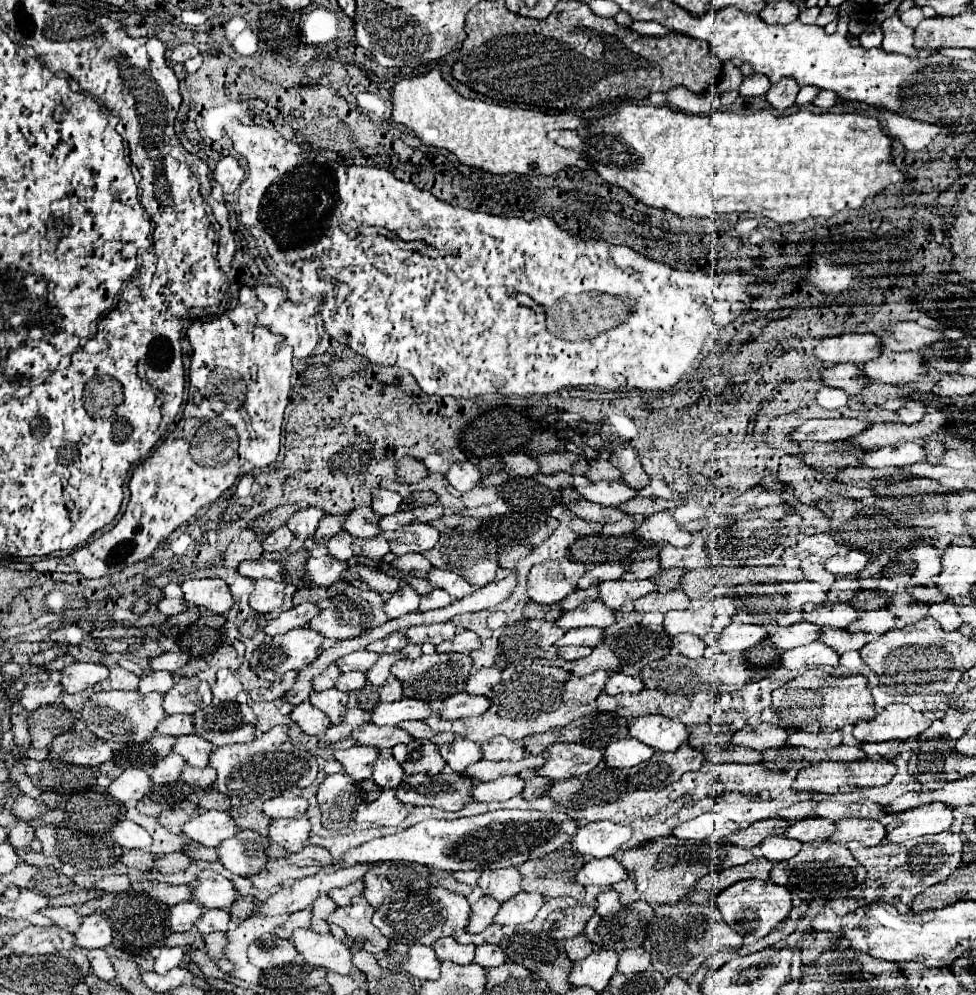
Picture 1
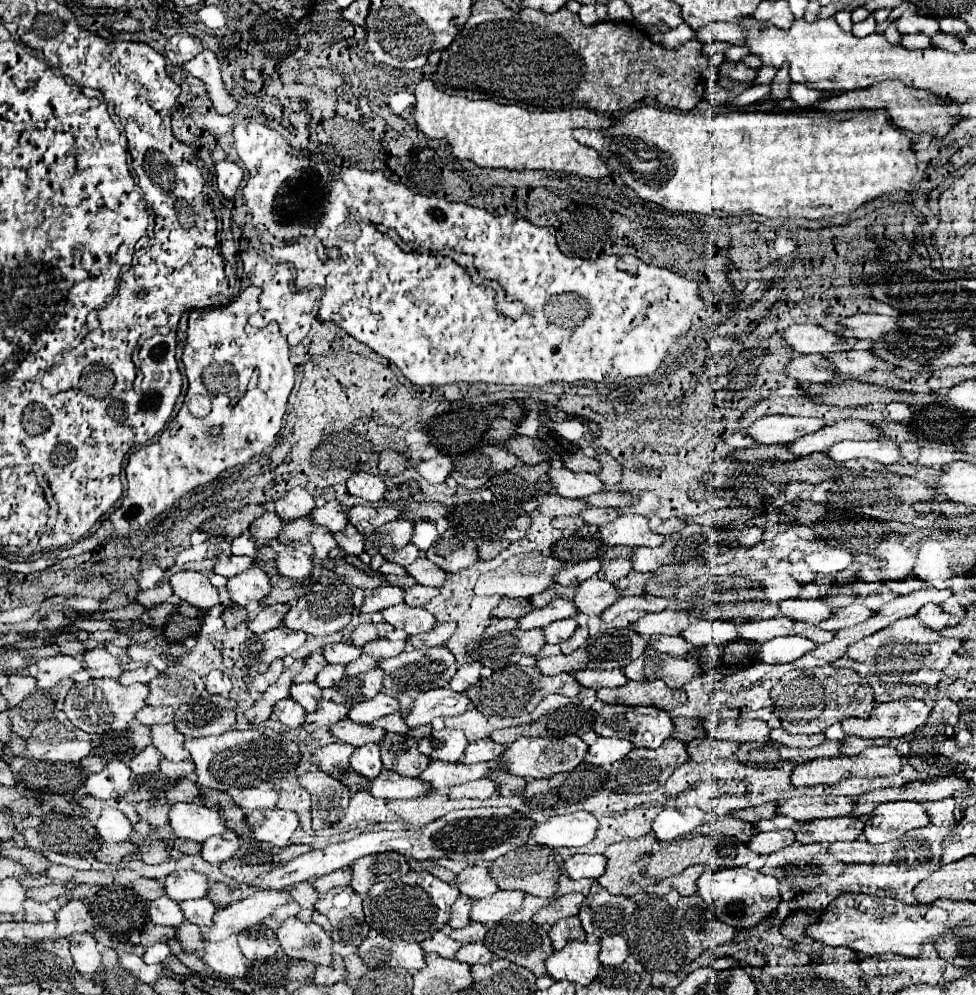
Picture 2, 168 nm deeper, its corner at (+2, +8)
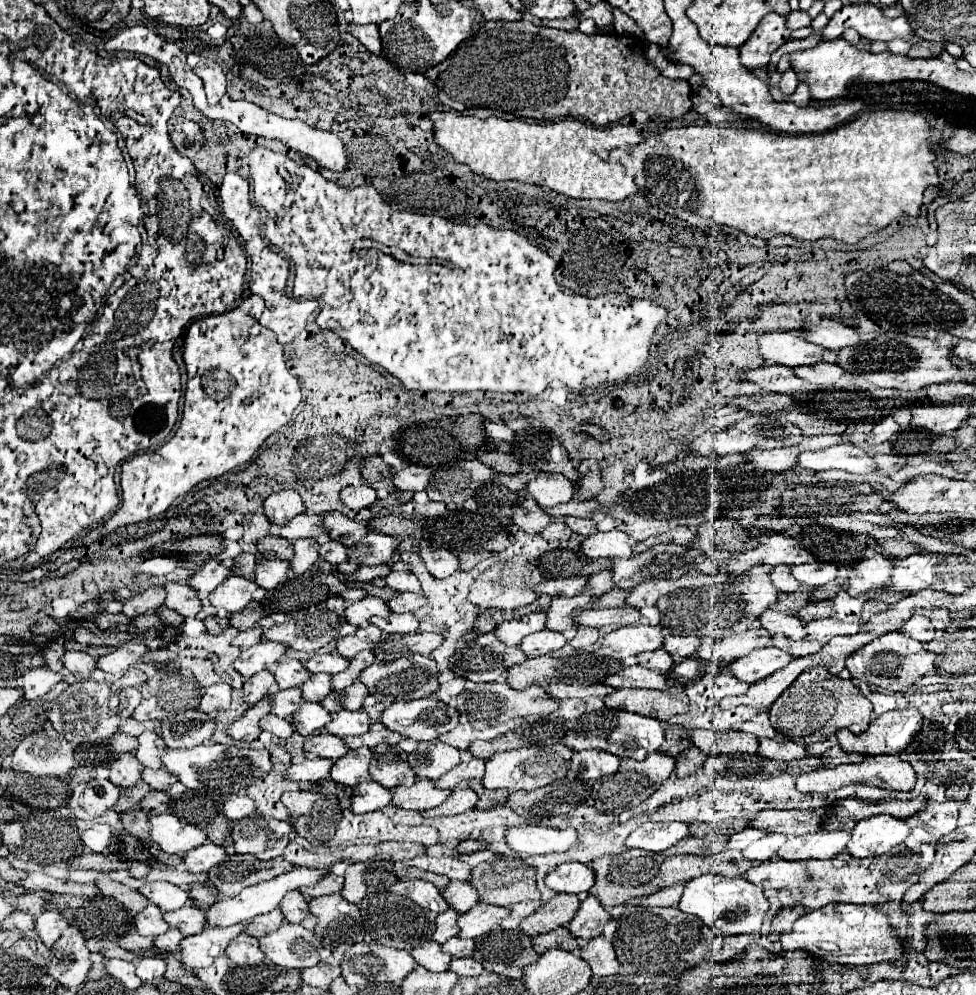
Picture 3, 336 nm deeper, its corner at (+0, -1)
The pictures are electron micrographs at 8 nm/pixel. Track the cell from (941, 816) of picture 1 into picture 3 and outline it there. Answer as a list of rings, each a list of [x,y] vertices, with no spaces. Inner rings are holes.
[[[870,816],[856,824],[846,852],[856,858],[880,856],[890,852],[896,844],[904,842],[908,834],[910,826],[906,824],[906,820],[894,816]]]

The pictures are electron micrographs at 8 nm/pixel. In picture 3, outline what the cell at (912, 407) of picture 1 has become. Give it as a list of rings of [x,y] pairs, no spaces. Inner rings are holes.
[[[884,418],[875,425],[870,432],[870,444],[880,444],[885,441],[895,440],[900,433],[900,426],[894,422],[894,418]]]

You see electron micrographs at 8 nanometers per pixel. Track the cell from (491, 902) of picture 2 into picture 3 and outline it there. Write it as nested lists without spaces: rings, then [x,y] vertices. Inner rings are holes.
[[[480,902],[472,910],[460,914],[460,918],[458,918],[460,936],[462,938],[480,938],[482,934],[488,934],[492,930],[492,926],[496,926],[500,920],[504,920],[508,916],[510,916],[508,908]]]

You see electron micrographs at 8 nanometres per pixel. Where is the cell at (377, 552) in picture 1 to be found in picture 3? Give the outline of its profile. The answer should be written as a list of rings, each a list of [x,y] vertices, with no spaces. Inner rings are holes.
[[[322,544],[320,556],[330,564],[342,564],[346,562],[346,550],[348,548],[344,544]]]

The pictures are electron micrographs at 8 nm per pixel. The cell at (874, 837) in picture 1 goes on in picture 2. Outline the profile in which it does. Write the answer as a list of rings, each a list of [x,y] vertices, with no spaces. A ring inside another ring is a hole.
[[[856,817],[838,819],[816,819],[800,825],[796,829],[798,843],[836,843],[836,841],[856,841],[860,839],[864,823]]]

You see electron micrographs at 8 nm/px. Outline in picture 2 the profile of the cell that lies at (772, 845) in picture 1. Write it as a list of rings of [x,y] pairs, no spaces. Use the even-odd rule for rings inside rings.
[[[776,829],[776,831],[766,831],[766,833],[756,833],[750,839],[748,849],[768,855],[768,853],[780,851],[792,843],[794,843],[794,829]]]

